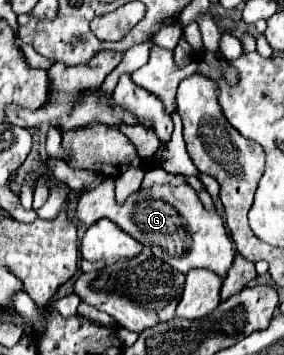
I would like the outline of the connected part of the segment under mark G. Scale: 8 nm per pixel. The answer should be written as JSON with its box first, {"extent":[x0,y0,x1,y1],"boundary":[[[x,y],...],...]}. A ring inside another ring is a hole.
{"extent":[78,177,234,277],"boundary":[[[108,177],[96,189],[80,195],[78,217],[86,227],[104,217],[114,221],[122,231],[130,233],[130,237],[150,247],[154,257],[166,261],[180,273],[204,267],[218,273],[220,277],[226,277],[234,261],[234,243],[224,227],[222,217],[216,213],[216,209],[206,209],[200,203],[196,191],[188,185],[152,185],[148,189],[140,187],[124,201],[124,205],[118,205],[114,197],[114,179]]]}

